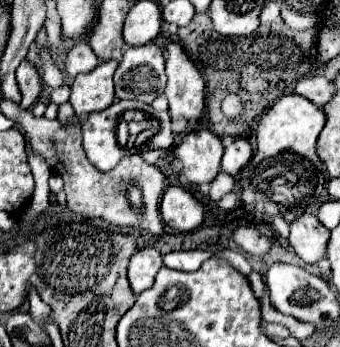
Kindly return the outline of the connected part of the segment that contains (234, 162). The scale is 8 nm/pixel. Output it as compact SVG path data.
M235 139L225 147L225 153L221 159L221 169L235 177L249 163L251 155L253 155L253 149L251 149L249 141Z

